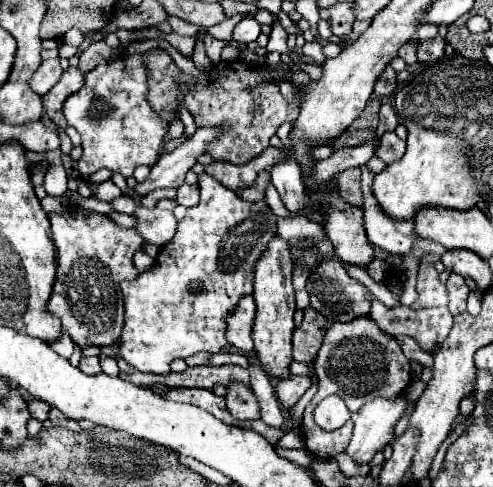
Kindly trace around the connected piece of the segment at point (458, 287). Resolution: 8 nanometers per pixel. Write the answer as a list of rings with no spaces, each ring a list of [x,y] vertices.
[[[451,274],[449,280],[445,282],[447,286],[447,292],[449,292],[449,312],[453,316],[457,314],[463,314],[465,312],[465,302],[467,302],[467,296],[469,296],[469,288],[465,284],[465,278],[461,278],[459,274]]]

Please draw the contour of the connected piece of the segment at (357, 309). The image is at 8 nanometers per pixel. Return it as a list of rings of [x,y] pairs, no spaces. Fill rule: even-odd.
[[[337,258],[323,260],[315,266],[315,270],[307,280],[307,292],[311,296],[311,306],[331,322],[351,322],[353,318],[367,316],[373,300],[367,288],[359,284],[355,278],[351,278]]]

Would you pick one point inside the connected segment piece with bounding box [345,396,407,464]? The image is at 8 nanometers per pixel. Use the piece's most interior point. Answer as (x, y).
(374, 424)

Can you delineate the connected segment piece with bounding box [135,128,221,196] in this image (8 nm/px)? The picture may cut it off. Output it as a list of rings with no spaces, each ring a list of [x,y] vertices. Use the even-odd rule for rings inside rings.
[[[199,128],[185,144],[181,144],[173,152],[163,154],[157,160],[157,164],[151,168],[151,174],[147,176],[147,180],[135,186],[135,194],[145,196],[157,188],[179,188],[189,168],[197,162],[201,154],[205,154],[205,146],[219,132],[221,132],[219,128]]]

